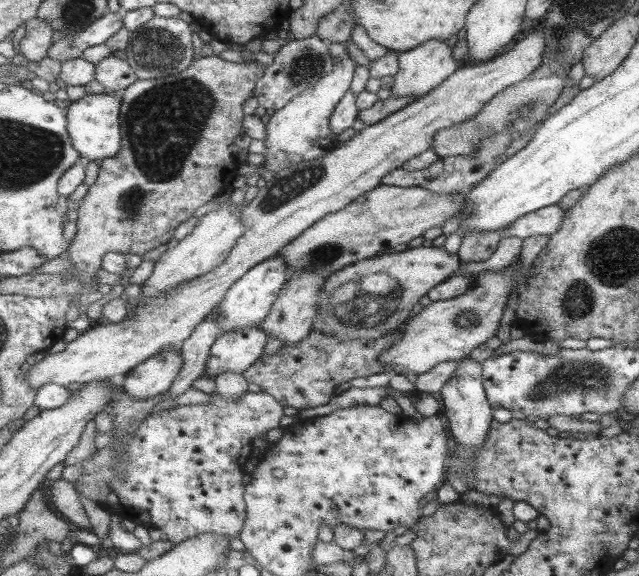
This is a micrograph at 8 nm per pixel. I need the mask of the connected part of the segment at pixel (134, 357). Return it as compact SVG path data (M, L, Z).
M530 29L528 36L504 55L474 66L461 65L440 83L440 87L380 123L365 126L328 156L280 170L243 210L247 233L239 239L224 263L194 281L182 283L178 289L162 292L149 300L142 299L137 306L132 305L130 317L120 323L102 321L95 328L90 327L67 343L61 352L45 356L26 368L27 380L38 390L48 384L68 387L72 383L91 384L111 378L123 379L135 367L162 350L181 346L252 268L280 254L280 250L327 215L344 209L361 195L380 187L383 177L391 171L431 150L440 130L475 117L496 94L536 71L536 67L540 67L542 53L542 34Z

